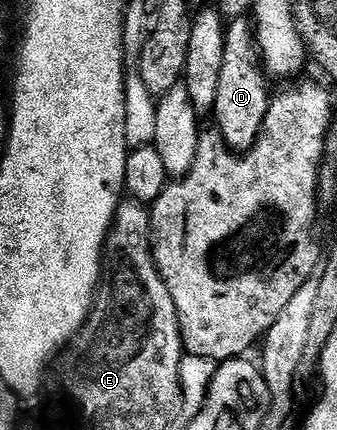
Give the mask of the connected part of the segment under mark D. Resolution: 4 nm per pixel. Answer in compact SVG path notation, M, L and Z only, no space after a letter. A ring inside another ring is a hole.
M249 18L228 21L225 27L223 67L219 73L219 94L215 94L212 119L217 120L216 131L221 133L223 142L232 152L244 154L257 144L271 99L268 82L257 47L254 21Z

